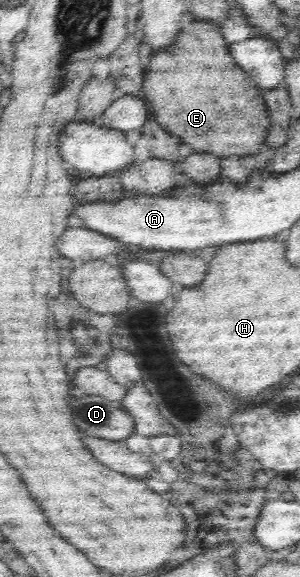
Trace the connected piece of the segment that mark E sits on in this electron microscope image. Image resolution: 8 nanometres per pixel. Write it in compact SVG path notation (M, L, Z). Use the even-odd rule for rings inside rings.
M188 19L180 34L176 36L176 42L166 52L152 54L150 67L143 72L143 93L150 102L155 121L166 132L182 138L182 142L194 150L194 154L177 163L179 170L190 180L202 184L212 184L220 178L221 166L218 158L251 157L258 154L265 146L270 126L270 115L262 98L263 92L260 92L256 88L256 83L234 64L228 50L228 44L224 42L220 28L203 20Z

